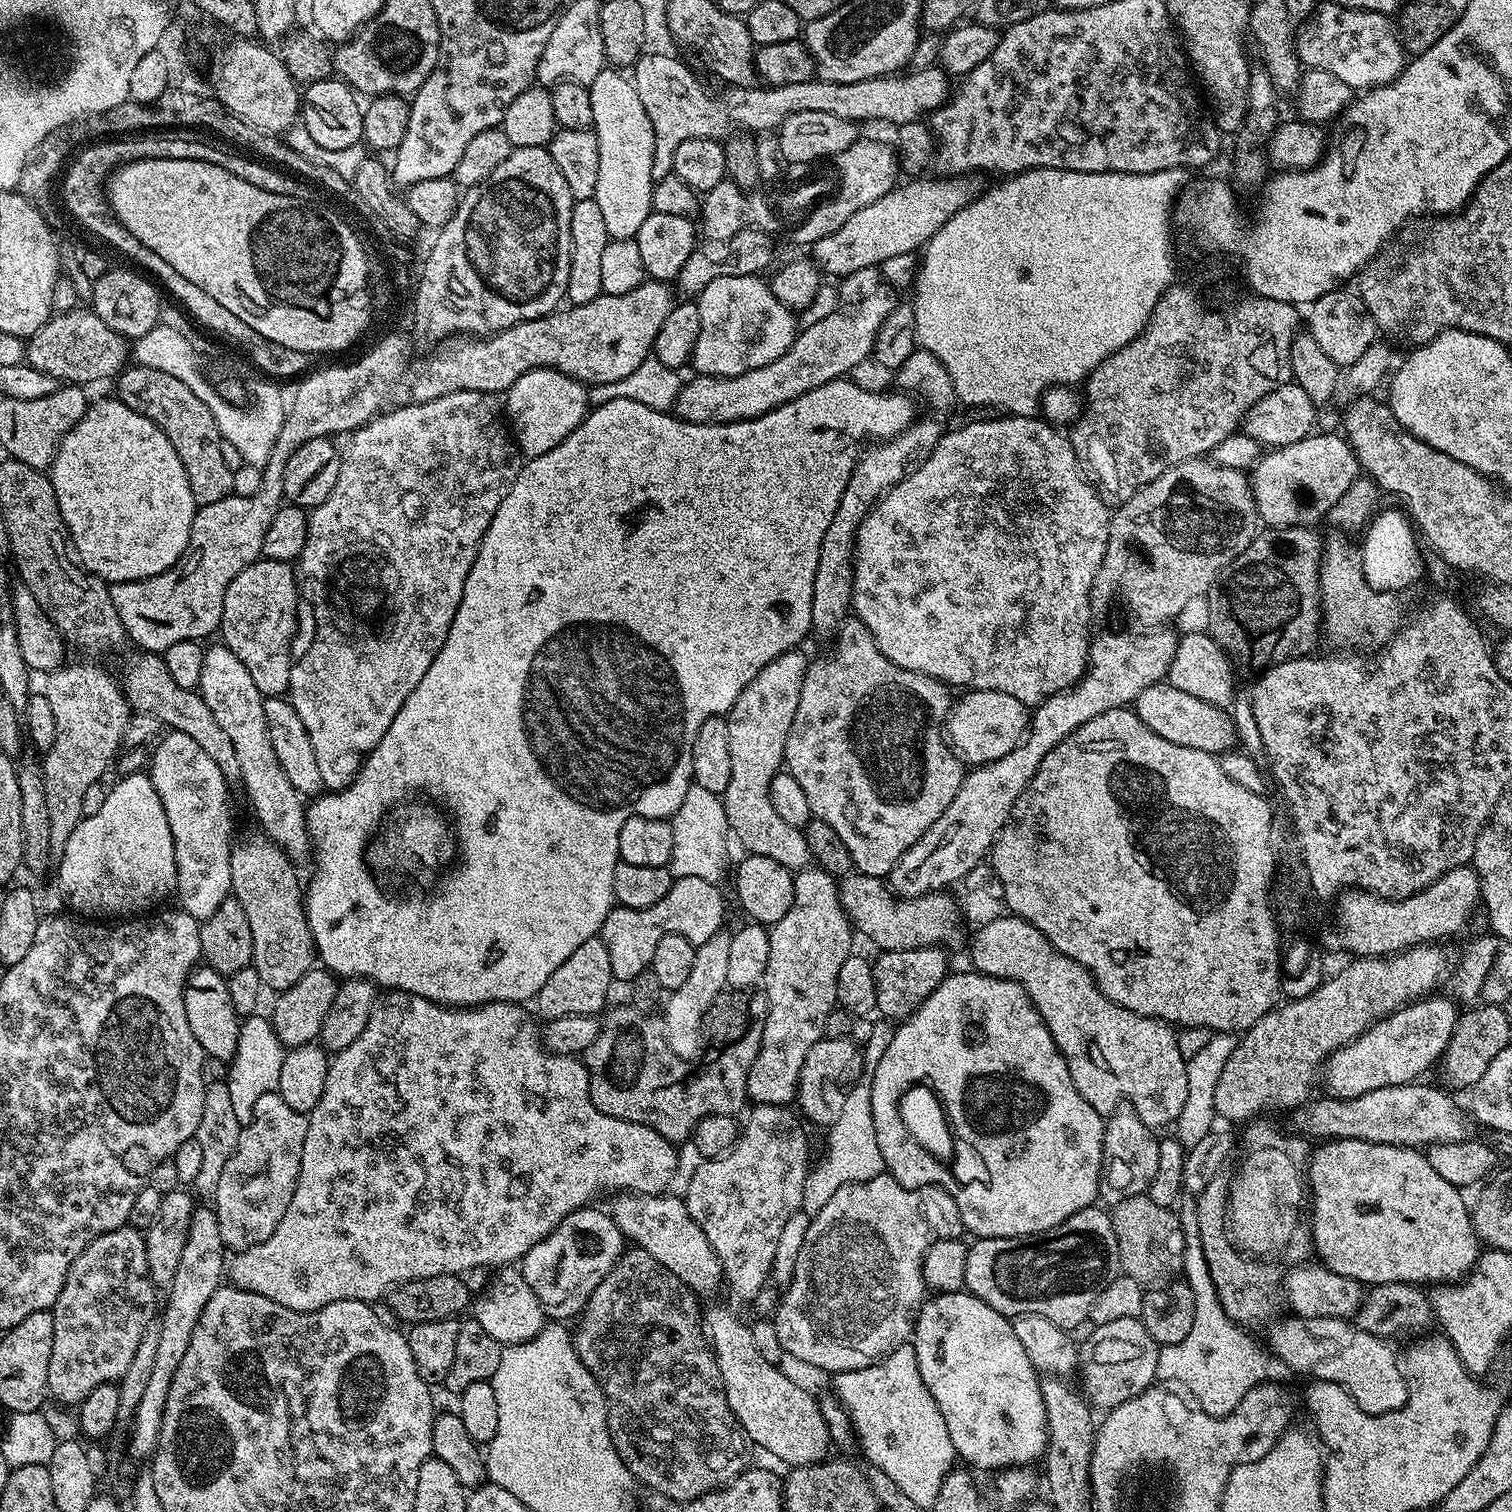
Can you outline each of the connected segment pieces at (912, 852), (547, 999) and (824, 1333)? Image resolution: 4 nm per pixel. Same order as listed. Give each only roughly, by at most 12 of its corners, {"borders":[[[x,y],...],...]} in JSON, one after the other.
{"borders":[[[1168,630],[1093,635],[1084,675],[1035,705],[898,858],[897,897],[956,886],[991,853],[1042,758],[1167,677]],[[599,935],[537,990],[545,1021],[596,1016],[614,977]],[[887,1174],[811,1217],[774,1313],[789,1357],[862,1370],[912,1335],[964,1231]]]}

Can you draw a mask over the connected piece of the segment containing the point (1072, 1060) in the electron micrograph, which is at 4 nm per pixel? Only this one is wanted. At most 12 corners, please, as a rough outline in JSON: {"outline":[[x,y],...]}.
{"outline":[[1022,918],[979,925],[971,967],[1024,988],[1078,1094],[1175,1125],[1173,1025],[1126,1010]]}

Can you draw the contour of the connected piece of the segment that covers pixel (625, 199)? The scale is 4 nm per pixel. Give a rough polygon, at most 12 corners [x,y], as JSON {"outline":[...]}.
{"outline":[[623,71],[588,93],[609,237],[653,212],[654,126]]}

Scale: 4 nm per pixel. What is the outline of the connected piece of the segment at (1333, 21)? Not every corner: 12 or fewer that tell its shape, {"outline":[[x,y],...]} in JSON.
{"outline":[[1321,3],[1296,38],[1305,69],[1354,90],[1404,70],[1383,12]]}

